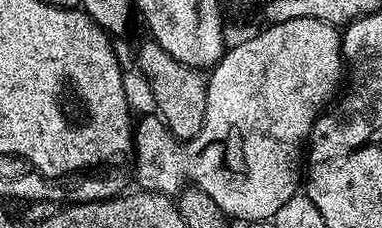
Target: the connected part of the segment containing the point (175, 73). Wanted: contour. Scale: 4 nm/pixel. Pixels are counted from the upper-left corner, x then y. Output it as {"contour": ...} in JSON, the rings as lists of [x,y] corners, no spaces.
{"contour":[[[150,38],[144,40],[144,44],[139,48],[139,68],[143,71],[144,78],[151,80],[151,96],[155,99],[156,108],[154,111],[177,140],[184,142],[192,140],[197,134],[201,134],[201,126],[205,122],[207,76],[200,69],[190,68],[177,62],[177,58],[173,58],[173,54],[167,54],[154,40]]]}

